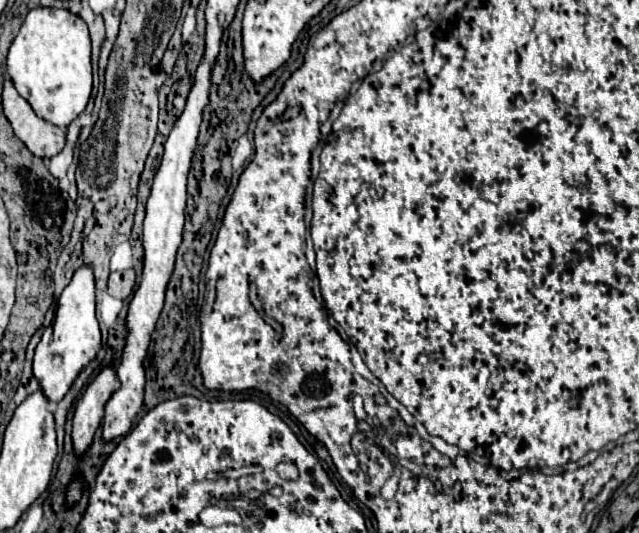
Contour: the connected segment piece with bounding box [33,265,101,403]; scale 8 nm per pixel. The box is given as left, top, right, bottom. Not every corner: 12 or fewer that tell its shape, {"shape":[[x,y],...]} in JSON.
{"shape":[[73,273],[33,357],[51,403],[101,349],[95,275]]}

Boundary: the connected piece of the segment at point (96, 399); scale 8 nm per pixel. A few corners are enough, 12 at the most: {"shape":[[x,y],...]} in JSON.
{"shape":[[105,367],[75,405],[73,449],[83,453],[117,391],[115,367]]}

